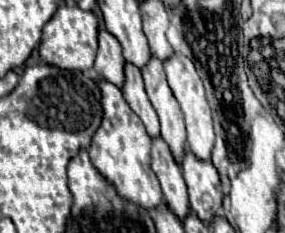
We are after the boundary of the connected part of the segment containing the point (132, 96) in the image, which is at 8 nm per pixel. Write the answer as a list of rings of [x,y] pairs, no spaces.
[[[126,64],[124,68],[126,72],[126,84],[122,88],[122,94],[128,102],[128,106],[136,112],[136,116],[142,120],[146,132],[150,138],[154,136],[160,136],[160,124],[158,124],[158,116],[146,96],[146,90],[144,90],[144,82],[142,82],[142,74],[136,66],[132,64]]]

